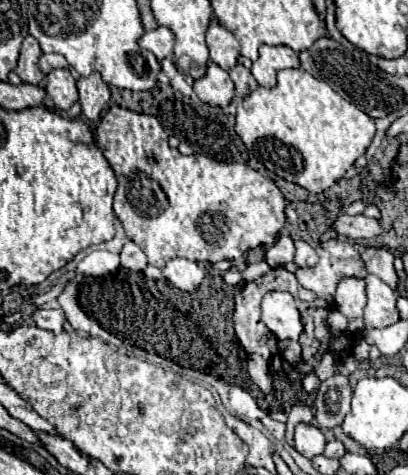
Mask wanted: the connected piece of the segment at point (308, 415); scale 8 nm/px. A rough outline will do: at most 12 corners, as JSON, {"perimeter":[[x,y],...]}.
{"perimeter":[[292,406],[286,422],[286,442],[294,442],[294,428],[310,424],[314,414],[308,406]]}

